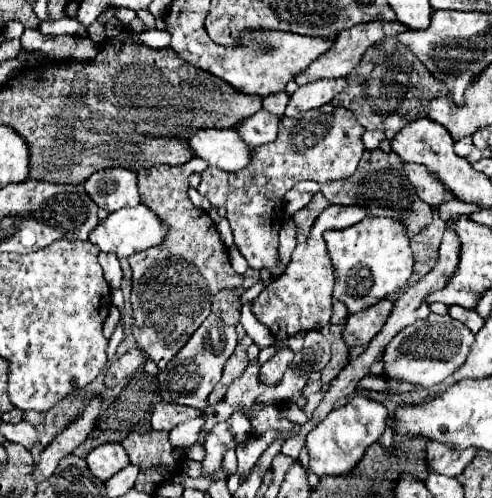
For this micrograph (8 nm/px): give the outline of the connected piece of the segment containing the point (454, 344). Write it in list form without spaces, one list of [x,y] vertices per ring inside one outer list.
[[[430,313],[428,319],[418,319],[414,325],[402,329],[384,347],[382,353],[384,377],[430,389],[442,383],[448,375],[452,375],[460,365],[464,365],[472,341],[474,341],[474,333],[468,331],[464,325],[460,325],[460,321],[452,319],[450,315]]]

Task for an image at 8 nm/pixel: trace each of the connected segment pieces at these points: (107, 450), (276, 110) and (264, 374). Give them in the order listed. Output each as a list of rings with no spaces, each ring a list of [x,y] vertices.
[[[104,443],[104,445],[96,447],[86,457],[86,461],[88,461],[92,475],[96,475],[102,481],[110,479],[114,473],[118,473],[120,469],[124,469],[130,463],[128,455],[120,443]]]
[[[284,91],[274,93],[274,95],[268,95],[268,97],[264,97],[264,99],[262,99],[262,101],[264,101],[262,109],[264,109],[264,111],[268,111],[268,113],[272,113],[272,115],[282,117],[282,115],[284,115],[284,107],[286,107],[286,103],[288,103],[288,99],[290,99],[290,95],[288,95],[288,93],[284,93]]]
[[[280,347],[278,353],[276,353],[270,361],[266,361],[264,365],[260,365],[258,381],[260,381],[262,385],[266,385],[266,387],[276,387],[276,385],[282,381],[284,373],[288,371],[288,367],[292,365],[292,361],[294,361],[292,349]]]

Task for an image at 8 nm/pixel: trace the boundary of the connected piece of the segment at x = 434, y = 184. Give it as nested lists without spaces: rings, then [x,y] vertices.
[[[404,165],[406,175],[410,179],[410,183],[418,189],[418,195],[422,201],[426,201],[432,207],[438,207],[444,201],[452,201],[456,197],[452,197],[452,193],[442,189],[442,181],[436,179],[436,175],[428,173],[428,167],[424,165]]]

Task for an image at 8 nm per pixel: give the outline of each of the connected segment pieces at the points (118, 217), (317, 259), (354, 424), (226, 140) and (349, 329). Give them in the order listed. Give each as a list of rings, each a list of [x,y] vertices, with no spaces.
[[[144,205],[132,207],[132,209],[120,209],[116,213],[110,213],[106,219],[102,219],[96,229],[90,233],[90,241],[104,253],[114,253],[118,259],[130,257],[132,253],[144,251],[148,247],[154,247],[162,243],[166,235],[166,225],[160,223],[160,219]]]
[[[330,205],[320,213],[320,217],[314,221],[310,235],[306,243],[296,245],[292,259],[276,281],[272,281],[254,301],[252,301],[252,313],[254,317],[268,327],[270,335],[278,341],[284,343],[290,337],[298,333],[306,333],[312,329],[322,329],[324,325],[330,323],[332,317],[332,289],[334,289],[334,269],[324,245],[322,235],[326,231],[336,231],[344,229],[350,225],[356,225],[362,221],[366,215],[364,207],[336,207]]]
[[[354,397],[352,403],[334,409],[320,425],[316,425],[306,435],[306,447],[310,455],[310,469],[318,477],[324,475],[340,475],[340,473],[352,473],[356,463],[360,463],[360,457],[364,457],[364,451],[376,443],[386,427],[388,411],[382,403],[366,399],[366,397]]]
[[[198,129],[186,141],[194,157],[208,161],[210,167],[222,171],[240,171],[250,161],[250,147],[234,133],[234,129]]]
[[[384,299],[376,305],[372,305],[370,309],[364,309],[360,313],[350,315],[346,319],[346,325],[344,325],[344,341],[350,347],[368,343],[372,337],[378,335],[378,331],[382,329],[386,319],[390,317],[392,309],[394,309],[394,301]]]

